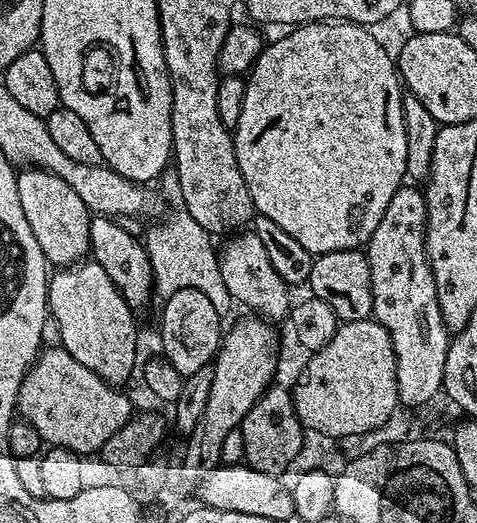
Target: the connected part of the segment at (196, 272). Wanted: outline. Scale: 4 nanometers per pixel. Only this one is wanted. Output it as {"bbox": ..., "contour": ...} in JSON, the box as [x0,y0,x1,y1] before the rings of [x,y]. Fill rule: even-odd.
{"bbox":[143,165,233,317],"contour":[[[169,165],[163,171],[162,183],[165,189],[165,199],[173,211],[166,221],[151,226],[143,235],[144,247],[149,257],[151,272],[154,275],[154,290],[158,296],[161,294],[161,297],[166,297],[179,289],[197,289],[199,292],[205,293],[209,301],[213,302],[219,316],[225,317],[233,307],[233,300],[219,270],[217,249],[213,237],[205,229],[202,229],[201,225],[198,225],[185,209],[180,177],[177,176],[173,165]]]}

